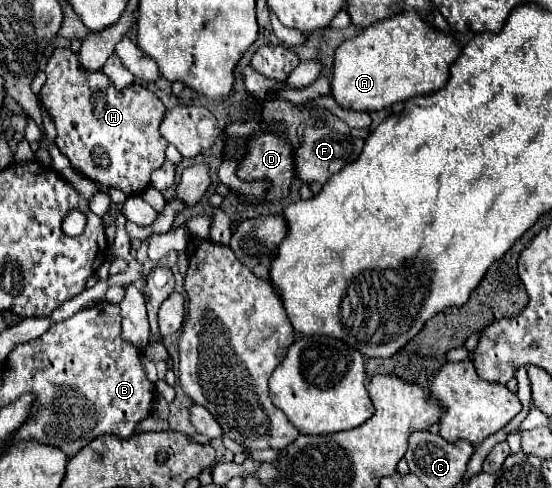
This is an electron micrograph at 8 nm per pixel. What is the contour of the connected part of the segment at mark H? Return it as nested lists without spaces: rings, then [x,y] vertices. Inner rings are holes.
[[[54,48],[44,72],[48,80],[40,98],[54,118],[60,152],[78,172],[100,186],[118,188],[126,196],[144,192],[150,186],[150,174],[164,164],[168,144],[160,136],[160,120],[166,114],[162,100],[138,84],[116,90],[106,74],[84,72],[70,48]]]

